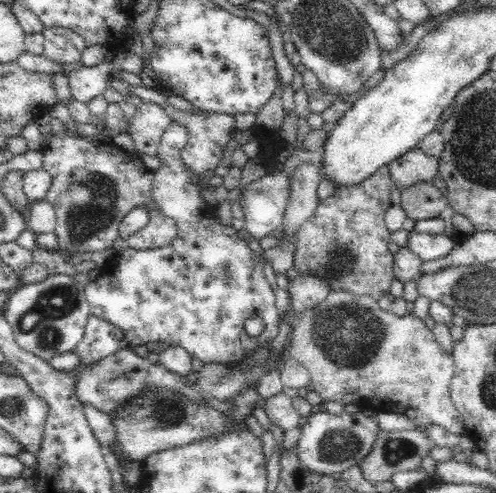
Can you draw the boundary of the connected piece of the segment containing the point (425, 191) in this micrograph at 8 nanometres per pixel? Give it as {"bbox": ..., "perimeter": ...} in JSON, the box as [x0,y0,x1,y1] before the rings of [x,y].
{"bbox":[401,182,449,221],"perimeter":[[[418,182],[401,191],[401,207],[415,221],[440,217],[449,204],[444,193],[431,182]]]}

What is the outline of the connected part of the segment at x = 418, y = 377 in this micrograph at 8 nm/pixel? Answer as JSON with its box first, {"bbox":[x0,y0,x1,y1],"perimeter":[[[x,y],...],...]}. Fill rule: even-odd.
{"bbox":[289,290,465,435],"perimeter":[[[336,290],[336,292],[329,292],[327,297],[316,308],[306,310],[306,312],[302,312],[298,316],[299,324],[293,328],[289,355],[295,360],[298,360],[310,372],[311,384],[314,386],[314,391],[320,395],[322,402],[334,401],[341,403],[343,406],[353,403],[366,409],[371,408],[380,413],[398,413],[400,415],[406,415],[406,417],[412,419],[414,423],[421,427],[426,427],[429,424],[438,424],[438,426],[446,428],[452,434],[465,435],[464,421],[462,421],[460,413],[456,411],[456,406],[451,400],[451,381],[455,374],[453,356],[450,352],[444,352],[438,347],[433,332],[430,332],[424,325],[424,322],[418,319],[418,317],[415,317],[414,314],[397,316],[392,314],[390,310],[384,311],[380,309],[378,302],[367,296],[352,296],[349,292]]]}

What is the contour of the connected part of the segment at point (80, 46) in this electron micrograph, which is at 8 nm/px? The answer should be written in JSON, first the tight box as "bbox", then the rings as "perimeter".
{"bbox":[43,28,86,63],"perimeter":[[[46,28],[43,31],[43,55],[58,63],[79,60],[86,45],[75,32],[67,28]]]}

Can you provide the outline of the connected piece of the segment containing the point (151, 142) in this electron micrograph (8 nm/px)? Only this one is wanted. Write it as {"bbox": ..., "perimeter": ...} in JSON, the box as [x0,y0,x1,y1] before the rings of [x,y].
{"bbox":[131,102,171,156],"perimeter":[[[145,102],[136,108],[131,120],[133,143],[141,153],[148,156],[158,154],[158,146],[164,132],[170,127],[171,118],[157,104]]]}

